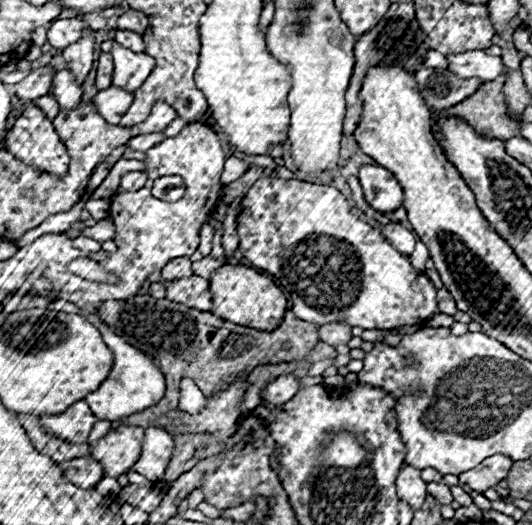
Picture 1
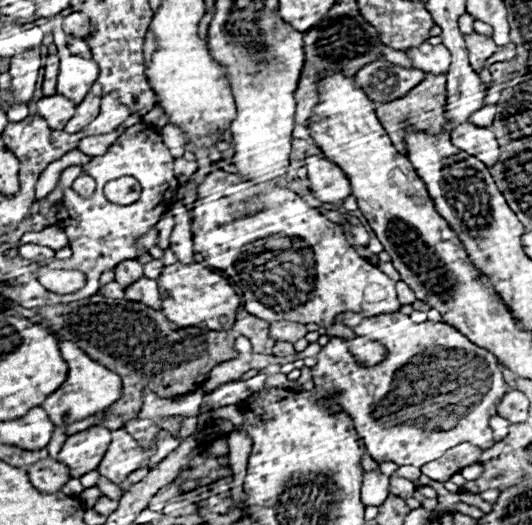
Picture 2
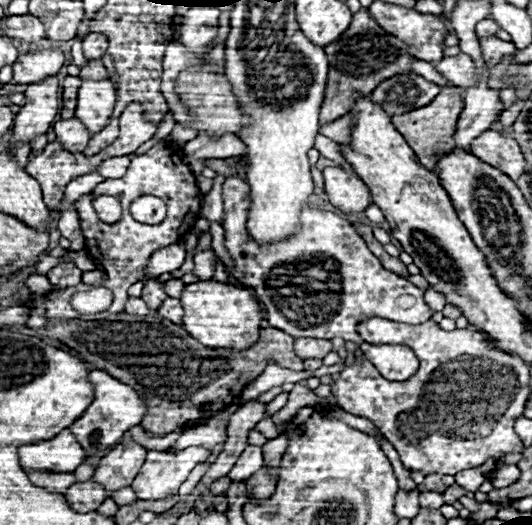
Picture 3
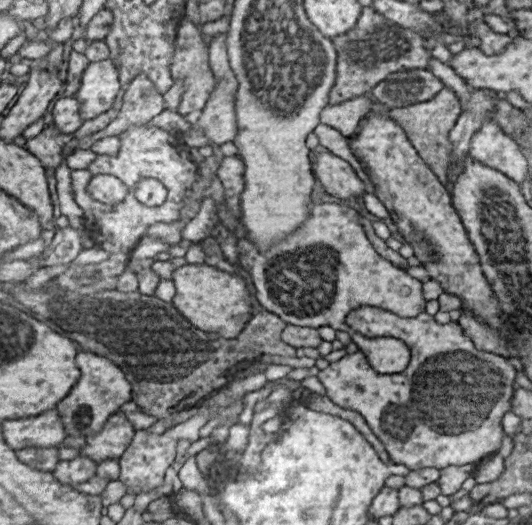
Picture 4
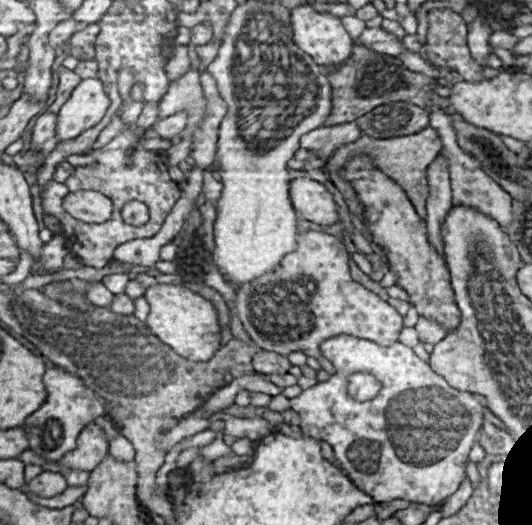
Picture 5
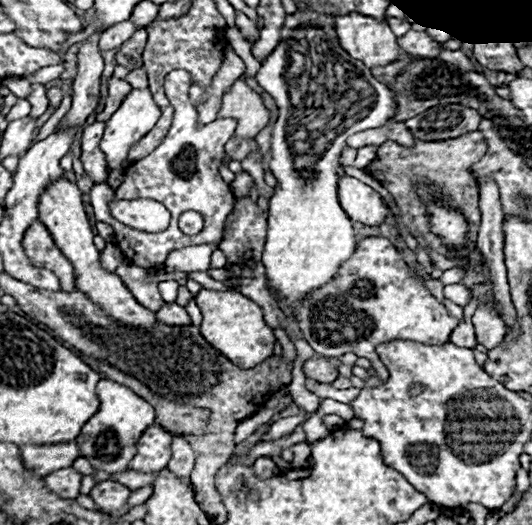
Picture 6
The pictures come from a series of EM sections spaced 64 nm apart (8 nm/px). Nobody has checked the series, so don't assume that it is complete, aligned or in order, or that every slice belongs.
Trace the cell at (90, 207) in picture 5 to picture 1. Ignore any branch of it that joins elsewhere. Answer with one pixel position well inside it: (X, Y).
(132, 181)

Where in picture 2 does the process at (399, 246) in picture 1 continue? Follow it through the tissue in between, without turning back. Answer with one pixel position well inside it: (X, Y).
(361, 237)

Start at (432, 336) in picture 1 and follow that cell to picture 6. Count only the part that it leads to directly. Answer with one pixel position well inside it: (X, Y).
(461, 441)

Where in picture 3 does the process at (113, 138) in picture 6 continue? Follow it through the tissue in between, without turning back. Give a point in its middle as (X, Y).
(98, 98)

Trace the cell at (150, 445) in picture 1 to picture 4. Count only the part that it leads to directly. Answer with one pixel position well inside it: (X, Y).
(143, 467)

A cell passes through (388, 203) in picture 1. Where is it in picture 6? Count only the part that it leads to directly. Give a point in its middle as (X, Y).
(361, 202)

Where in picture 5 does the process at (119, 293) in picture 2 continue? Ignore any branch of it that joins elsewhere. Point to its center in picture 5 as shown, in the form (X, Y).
(98, 295)

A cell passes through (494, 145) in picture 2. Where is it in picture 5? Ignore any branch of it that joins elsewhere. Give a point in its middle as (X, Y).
(471, 186)

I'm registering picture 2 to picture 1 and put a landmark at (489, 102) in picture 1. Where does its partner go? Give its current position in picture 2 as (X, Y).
(436, 92)

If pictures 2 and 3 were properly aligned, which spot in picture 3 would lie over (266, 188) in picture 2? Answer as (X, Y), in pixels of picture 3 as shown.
(289, 202)

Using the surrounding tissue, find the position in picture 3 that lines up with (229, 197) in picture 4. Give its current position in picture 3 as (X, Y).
(231, 213)

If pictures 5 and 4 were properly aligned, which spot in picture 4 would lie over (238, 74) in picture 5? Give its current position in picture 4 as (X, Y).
(249, 51)

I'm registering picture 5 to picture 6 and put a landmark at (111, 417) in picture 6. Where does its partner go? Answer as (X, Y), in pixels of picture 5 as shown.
(54, 409)

